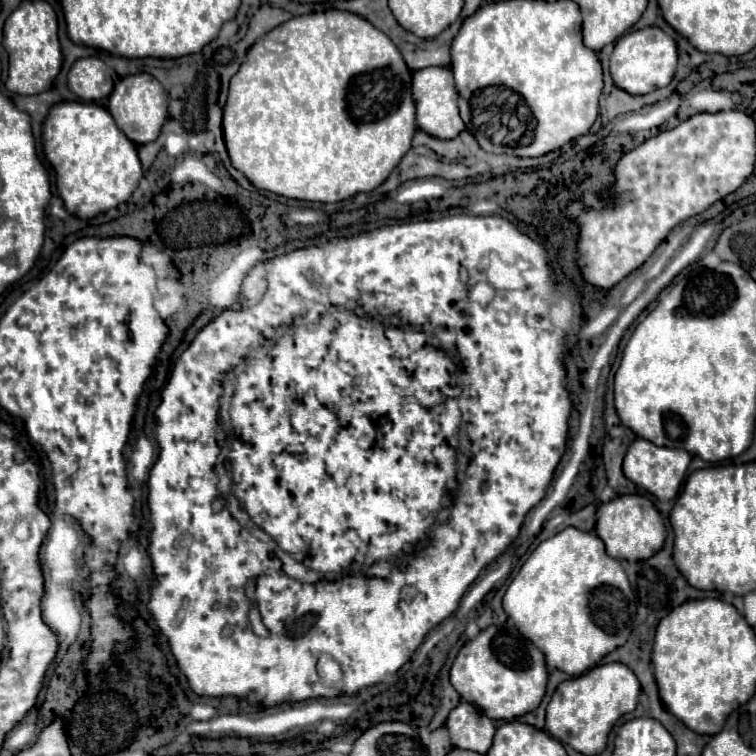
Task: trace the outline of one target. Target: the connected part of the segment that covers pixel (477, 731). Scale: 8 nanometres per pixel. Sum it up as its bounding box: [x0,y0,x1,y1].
[446,701,496,755]

